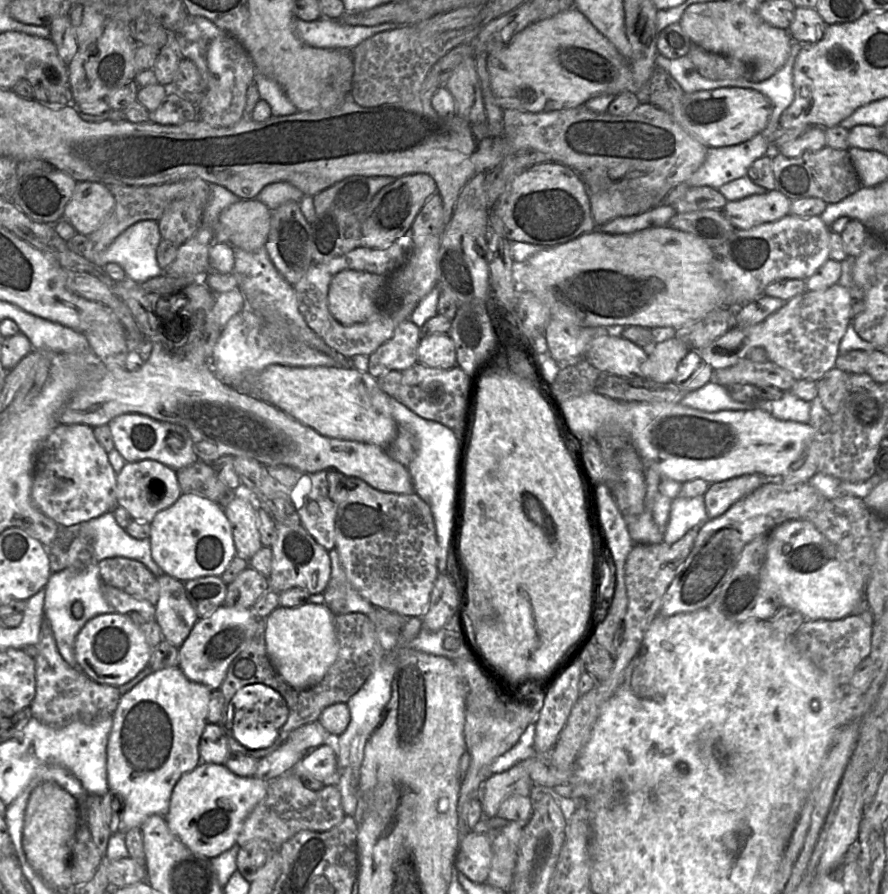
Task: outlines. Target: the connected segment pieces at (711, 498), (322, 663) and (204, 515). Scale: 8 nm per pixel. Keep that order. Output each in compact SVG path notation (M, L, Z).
M746 474L710 484L703 495L708 519L722 515L737 501L758 489L768 480L770 478L761 474Z
M307 603L298 607L279 606L266 618L266 651L281 677L297 689L318 684L335 662L339 644L334 615L326 604Z
M182 493L169 507L159 511L150 522L151 555L165 574L187 582L201 577L221 576L237 554L231 525L223 508L212 500L194 493Z

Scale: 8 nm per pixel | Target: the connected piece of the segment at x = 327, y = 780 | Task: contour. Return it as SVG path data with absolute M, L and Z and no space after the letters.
M329 745L310 750L291 771L298 776L312 775L325 785L338 785L340 778L337 754Z

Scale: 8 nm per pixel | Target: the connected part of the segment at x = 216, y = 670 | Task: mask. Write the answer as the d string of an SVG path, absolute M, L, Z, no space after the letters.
M219 606L211 614L198 619L179 648L179 667L190 681L217 690L223 683L234 658L242 651L255 630L257 617L250 608Z

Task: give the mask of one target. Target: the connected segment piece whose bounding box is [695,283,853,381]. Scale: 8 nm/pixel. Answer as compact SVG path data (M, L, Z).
M836 283L824 290L820 291L808 291L806 290L802 294L799 294L793 298L791 298L788 302L786 302L780 309L776 310L772 314L770 314L766 319L764 319L762 322L752 325L752 326L747 326L747 327L740 327L740 326L735 326L731 329L729 329L725 334L714 340L711 344L706 346L705 348L701 350L695 350L695 351L700 351L701 356L703 359L713 368L713 369L718 369L718 368L725 368L731 365L736 364L739 360L745 358L749 352L749 350L753 347L760 346L763 347L767 350L769 360L772 361L773 363L777 364L781 368L785 369L788 371L790 374L793 375L793 377L796 380L803 380L803 379L810 379L817 381L821 379L828 371L831 369L835 368L835 362L836 362L836 357L838 356L838 347L840 344L840 341L845 334L845 331L847 329L847 326L852 323L852 313L851 313L851 295L849 291L841 286L839 283Z

